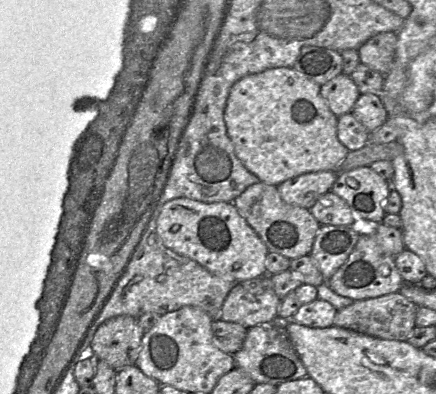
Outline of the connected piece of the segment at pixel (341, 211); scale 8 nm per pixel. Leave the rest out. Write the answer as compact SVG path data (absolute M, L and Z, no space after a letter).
M332 191L320 196L309 210L321 225L351 226L354 223L347 203Z

